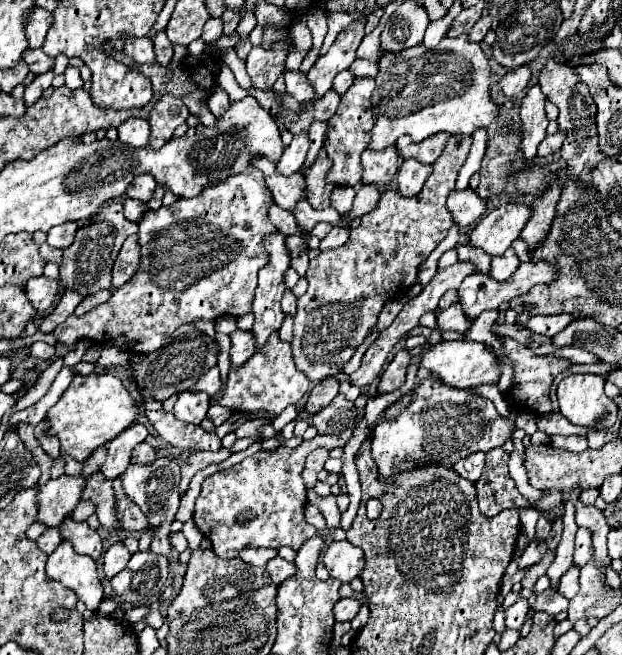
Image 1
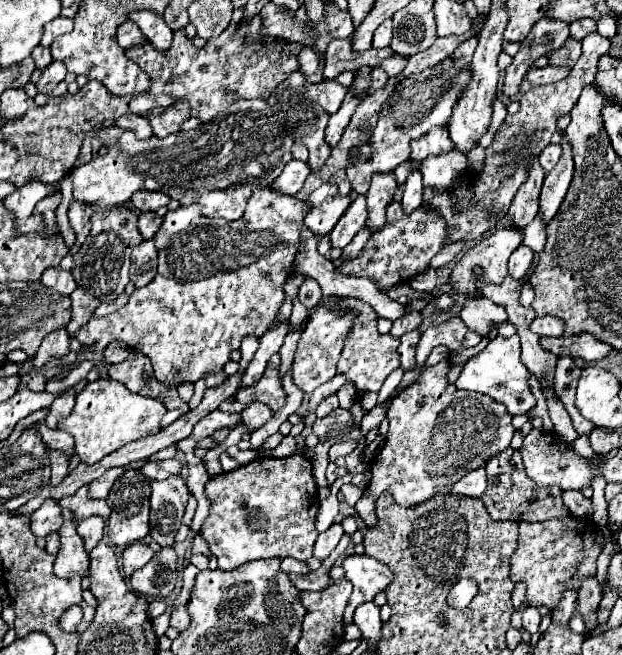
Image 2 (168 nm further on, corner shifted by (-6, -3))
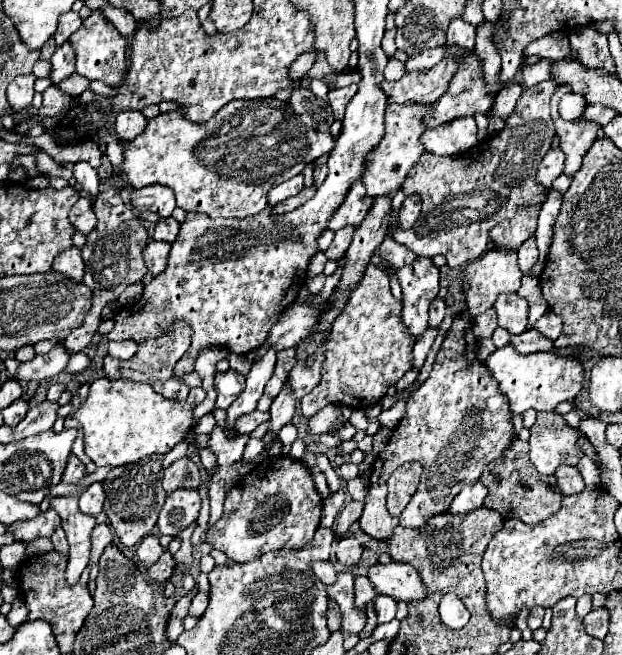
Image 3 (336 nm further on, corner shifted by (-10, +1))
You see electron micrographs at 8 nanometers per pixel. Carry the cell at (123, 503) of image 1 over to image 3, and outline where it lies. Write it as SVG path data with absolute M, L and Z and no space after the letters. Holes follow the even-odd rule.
M181 441L171 453L167 453L165 457L145 457L143 461L135 461L131 465L123 465L123 467L115 467L107 479L103 481L103 489L105 489L105 511L107 511L107 521L111 523L117 539L121 545L125 547L135 547L143 537L147 537L157 523L157 513L163 507L163 501L167 497L167 493L161 487L161 479L163 479L163 469L181 459L187 453L187 441Z

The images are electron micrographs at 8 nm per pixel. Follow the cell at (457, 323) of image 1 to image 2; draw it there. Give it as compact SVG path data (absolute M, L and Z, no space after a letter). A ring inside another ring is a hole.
M475 297L475 299L467 299L459 317L463 319L463 323L477 331L479 335L487 337L491 329L497 329L499 325L503 325L507 321L507 313L503 305L493 303L487 297Z

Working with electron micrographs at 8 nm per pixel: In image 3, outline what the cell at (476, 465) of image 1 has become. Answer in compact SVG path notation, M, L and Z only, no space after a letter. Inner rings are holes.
M481 481L473 483L473 485L465 485L457 497L453 499L449 511L451 513L469 513L471 509L477 509L483 505L483 499L487 495L487 487L481 485Z

